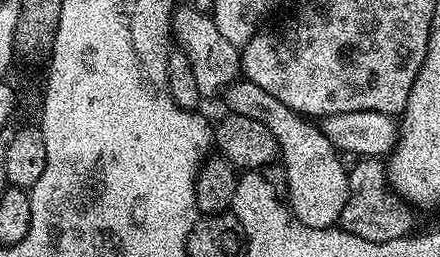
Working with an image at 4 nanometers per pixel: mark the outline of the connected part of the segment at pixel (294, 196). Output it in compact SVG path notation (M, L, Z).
M245 79L232 83L223 92L223 99L231 114L259 121L274 135L281 162L284 161L286 169L290 197L288 207L294 219L306 228L333 228L339 222L349 197L349 170L338 159L339 152L324 131L309 118L300 116L278 98L271 96L266 89Z

